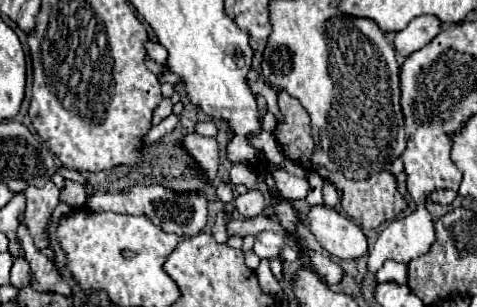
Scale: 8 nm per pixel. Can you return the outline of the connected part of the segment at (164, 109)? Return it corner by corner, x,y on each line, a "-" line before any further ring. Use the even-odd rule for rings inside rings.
163,98
161,100
161,104
159,104
159,108
157,108
157,112
155,112
155,116
153,116
153,124
159,124
165,116
169,116
173,112
173,102
171,102
171,98

